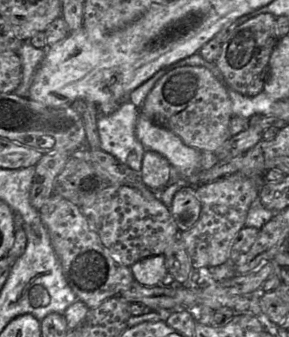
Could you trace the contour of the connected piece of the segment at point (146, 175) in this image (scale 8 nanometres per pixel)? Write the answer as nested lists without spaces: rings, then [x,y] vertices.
[[[145,150],[140,178],[146,187],[154,192],[158,192],[172,180],[173,168],[161,154]]]

